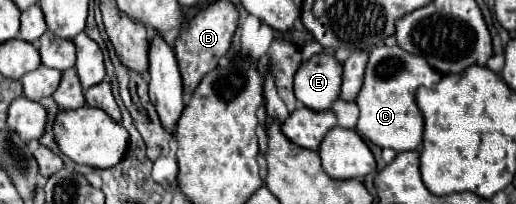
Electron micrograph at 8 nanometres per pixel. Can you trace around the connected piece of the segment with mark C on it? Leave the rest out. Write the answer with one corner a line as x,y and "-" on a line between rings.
379,46
369,54
369,64
365,70
365,82
357,96
357,106
361,110
357,132
377,144
379,148
393,148
395,152
417,150
423,136
423,116
417,108
417,88
435,84
443,74
429,66
421,56
413,56
399,46

